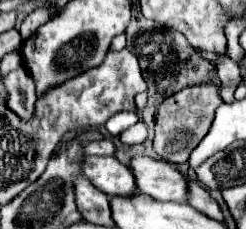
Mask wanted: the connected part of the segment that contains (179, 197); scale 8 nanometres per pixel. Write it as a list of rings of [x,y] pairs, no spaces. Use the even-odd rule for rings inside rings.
[[[134,156],[130,158],[130,170],[136,178],[138,190],[164,202],[186,202],[186,182],[170,162]]]

